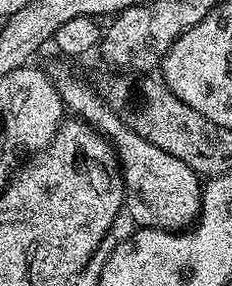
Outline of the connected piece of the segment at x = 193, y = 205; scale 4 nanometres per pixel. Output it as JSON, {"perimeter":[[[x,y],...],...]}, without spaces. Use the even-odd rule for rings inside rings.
{"perimeter":[[[54,57],[50,64],[45,64],[44,70],[60,93],[63,108],[71,116],[95,127],[114,144],[118,152],[118,165],[122,169],[122,184],[126,186],[124,211],[130,214],[133,226],[159,227],[165,231],[187,230],[202,212],[203,184],[200,176],[184,165],[184,161],[172,157],[172,153],[164,153],[164,149],[156,149],[156,145],[140,137],[140,133],[131,129],[125,118],[119,112],[117,115],[115,108],[99,92],[97,95],[84,80],[70,76],[69,65],[65,58]]]}

